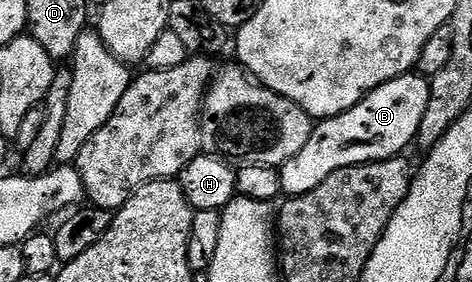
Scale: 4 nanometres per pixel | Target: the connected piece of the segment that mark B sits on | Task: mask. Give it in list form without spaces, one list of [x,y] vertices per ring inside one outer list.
[[[413,71],[382,83],[357,105],[350,107],[350,111],[337,117],[323,118],[313,128],[306,147],[302,147],[294,159],[279,166],[283,192],[288,197],[306,195],[306,191],[314,191],[322,179],[334,175],[334,171],[342,167],[401,156],[404,148],[415,142],[418,127],[422,127],[422,115],[426,115],[429,103],[429,78]]]

